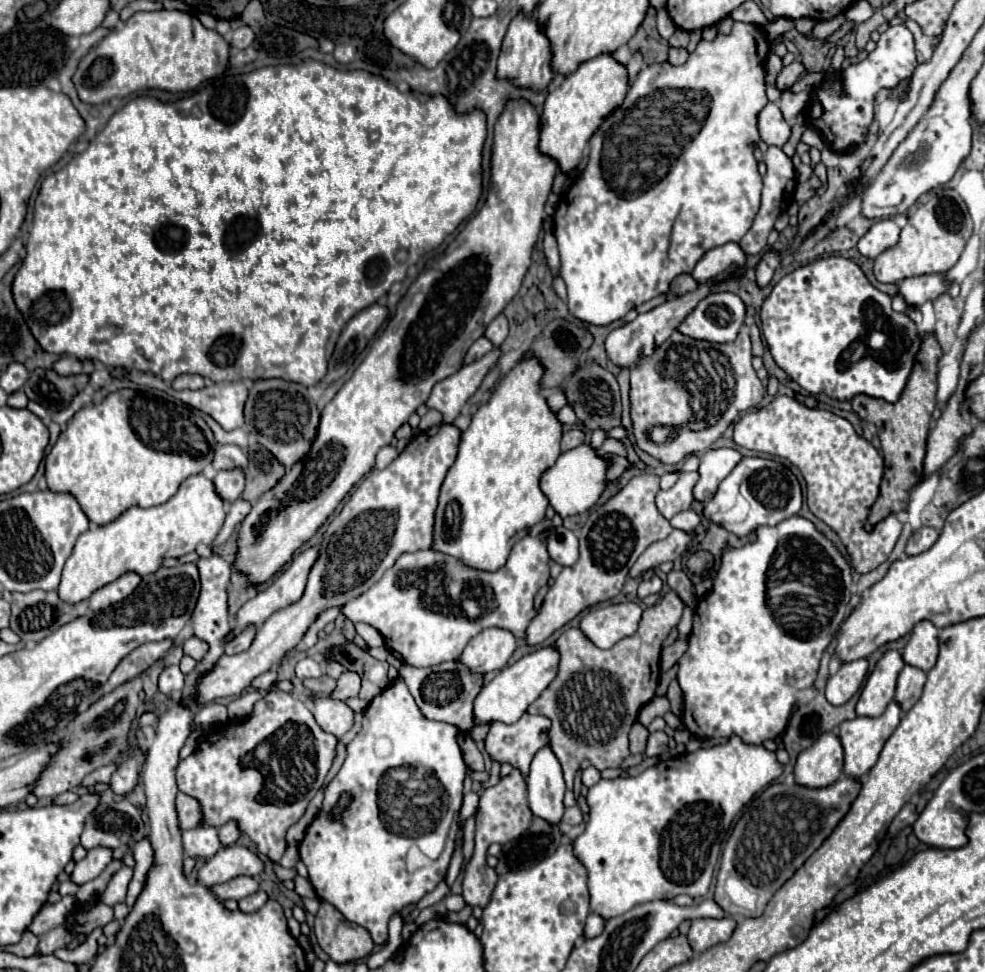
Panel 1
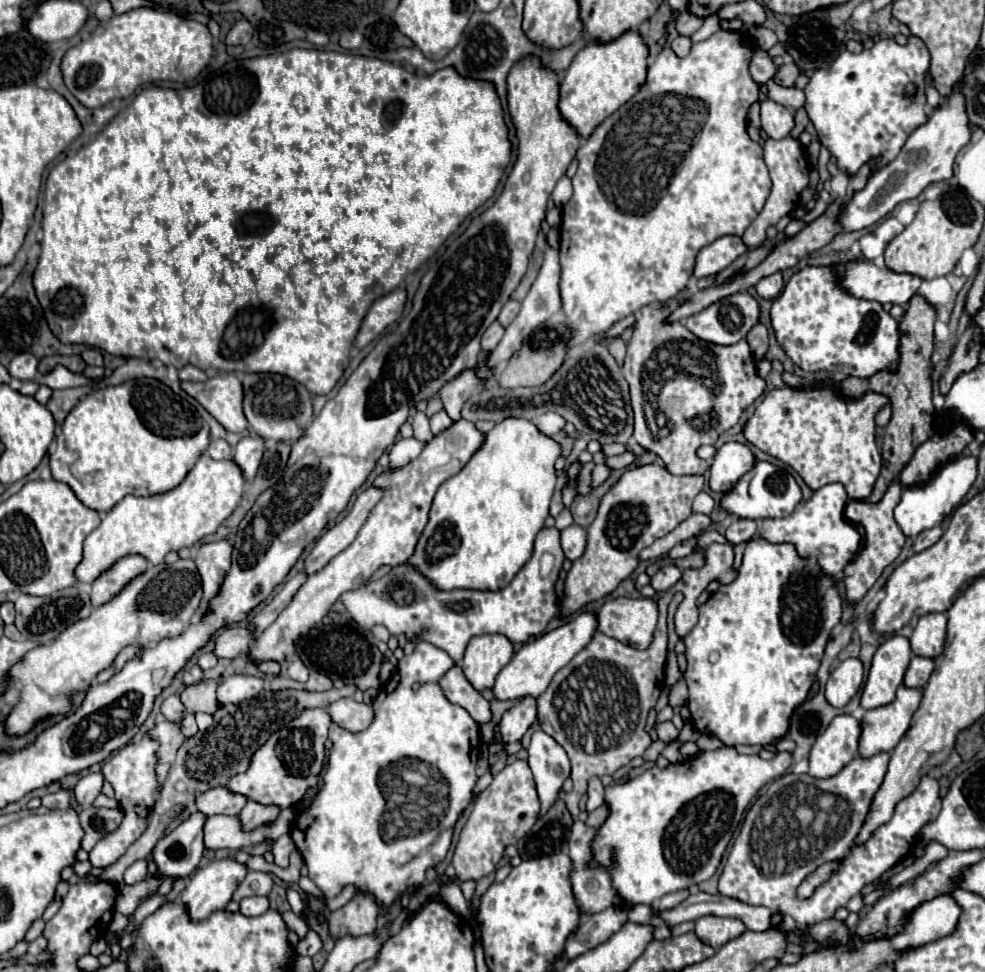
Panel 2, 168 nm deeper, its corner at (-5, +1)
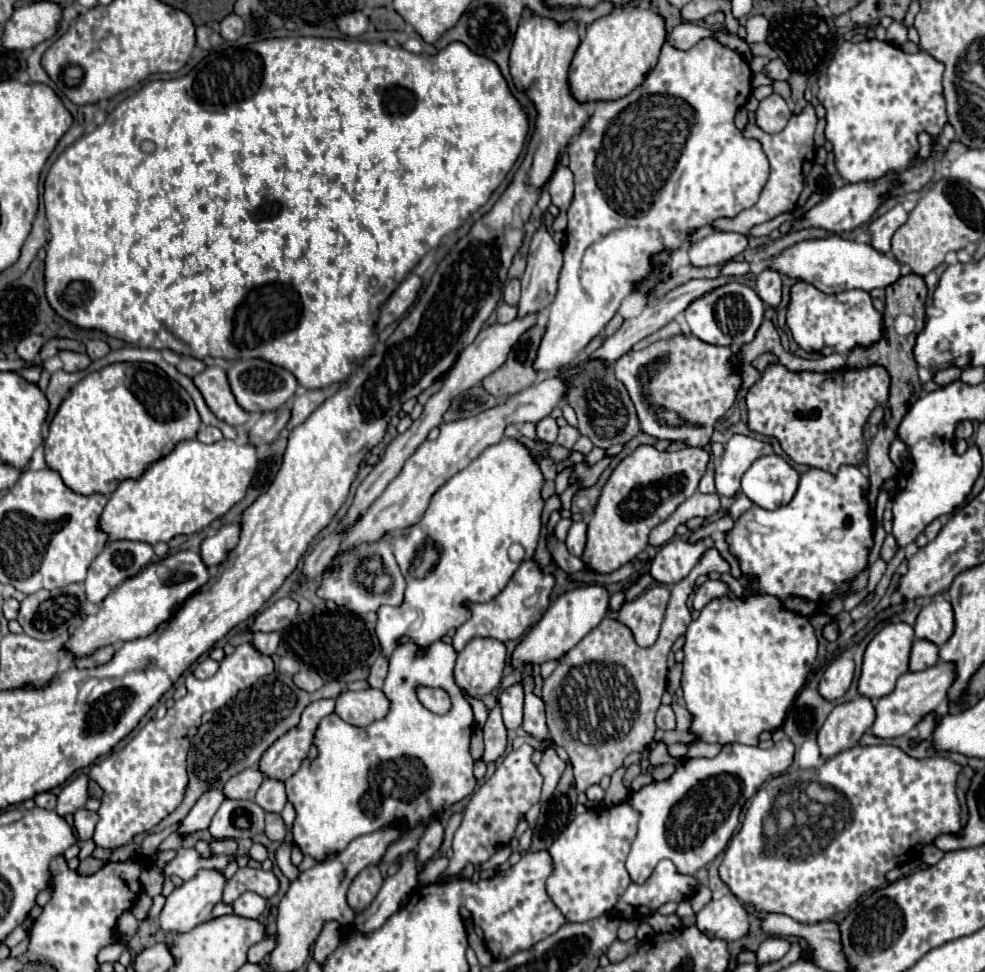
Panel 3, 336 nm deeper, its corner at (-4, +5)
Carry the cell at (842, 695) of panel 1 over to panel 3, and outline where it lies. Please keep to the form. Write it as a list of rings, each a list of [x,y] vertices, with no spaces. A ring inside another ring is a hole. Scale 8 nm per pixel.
[[[839,657],[835,659],[823,673],[821,681],[819,681],[819,693],[821,697],[825,697],[827,701],[835,701],[841,699],[851,681],[853,681],[853,671],[855,671],[855,663],[853,659],[847,657]]]

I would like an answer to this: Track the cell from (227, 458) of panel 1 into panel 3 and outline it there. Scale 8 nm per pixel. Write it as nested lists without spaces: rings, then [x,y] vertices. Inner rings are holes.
[[[203,425],[201,429],[199,429],[199,433],[197,433],[197,439],[199,441],[205,441],[205,443],[213,443],[213,441],[221,441],[221,431],[217,429],[217,427],[213,427],[213,425]]]

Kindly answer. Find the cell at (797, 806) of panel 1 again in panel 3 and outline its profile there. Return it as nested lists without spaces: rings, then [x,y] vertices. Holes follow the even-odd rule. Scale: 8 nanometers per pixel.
[[[875,745],[875,747],[851,747],[845,749],[841,753],[837,753],[831,759],[825,759],[819,767],[813,769],[801,769],[801,771],[793,771],[793,773],[783,773],[775,779],[771,779],[767,785],[763,785],[757,795],[753,797],[747,813],[745,813],[745,821],[739,829],[739,833],[731,839],[723,863],[719,867],[719,875],[721,879],[729,885],[729,889],[747,905],[753,905],[755,909],[763,911],[763,913],[783,913],[789,915],[791,919],[795,919],[797,923],[803,925],[811,925],[811,923],[819,923],[819,921],[827,921],[833,915],[845,911],[853,901],[857,901],[859,895],[863,895],[869,889],[879,889],[887,883],[885,875],[899,867],[905,865],[909,861],[919,859],[923,845],[933,843],[939,835],[957,835],[959,827],[961,827],[961,807],[959,807],[959,799],[957,799],[957,775],[961,771],[961,765],[957,765],[955,761],[951,761],[949,757],[925,757],[925,759],[913,759],[909,757],[905,751],[901,751],[899,747],[891,747],[891,745]],[[785,811],[793,813],[795,823],[789,827],[781,825],[781,817]],[[801,811],[807,813],[807,819],[801,819]]]

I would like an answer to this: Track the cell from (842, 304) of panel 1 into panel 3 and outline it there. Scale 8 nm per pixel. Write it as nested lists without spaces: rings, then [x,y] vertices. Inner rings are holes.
[[[797,281],[791,289],[791,303],[787,307],[787,325],[793,339],[805,351],[825,351],[849,353],[853,345],[873,345],[881,337],[881,313],[873,309],[871,297],[863,289],[849,289],[837,295],[821,293],[805,281]]]

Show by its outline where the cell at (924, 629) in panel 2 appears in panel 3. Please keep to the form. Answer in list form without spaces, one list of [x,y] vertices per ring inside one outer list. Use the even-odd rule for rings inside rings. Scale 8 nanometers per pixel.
[[[937,597],[925,605],[915,621],[915,637],[943,645],[953,635],[953,607],[947,599]]]

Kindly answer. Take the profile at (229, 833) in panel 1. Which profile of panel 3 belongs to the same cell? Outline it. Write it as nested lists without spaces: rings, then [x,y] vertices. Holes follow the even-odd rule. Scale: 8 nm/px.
[[[265,779],[263,785],[259,787],[257,795],[255,795],[255,803],[259,803],[265,811],[273,811],[273,813],[281,813],[281,809],[287,803],[287,795],[285,795],[285,783],[277,781],[277,779]]]

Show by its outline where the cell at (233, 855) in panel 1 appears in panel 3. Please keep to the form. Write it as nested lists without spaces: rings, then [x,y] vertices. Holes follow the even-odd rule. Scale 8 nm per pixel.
[[[201,871],[191,881],[185,881],[181,887],[177,887],[165,901],[165,907],[159,913],[159,929],[165,933],[187,933],[193,927],[209,921],[211,909],[221,901],[221,893],[225,887],[223,873],[217,871]]]

